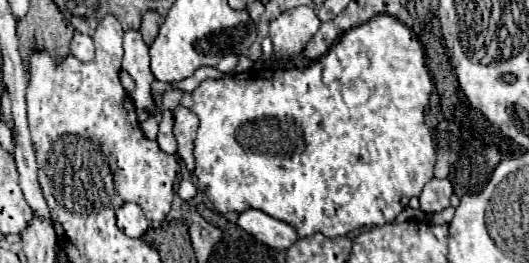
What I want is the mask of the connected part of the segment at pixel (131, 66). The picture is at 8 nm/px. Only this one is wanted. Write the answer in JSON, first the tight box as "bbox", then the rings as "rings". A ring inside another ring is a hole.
{"bbox":[123,30,155,112],"rings":[[[127,30],[123,40],[123,70],[131,74],[135,80],[135,92],[131,94],[137,108],[145,108],[151,112],[153,98],[151,98],[151,82],[155,80],[149,70],[149,48],[141,38],[139,30]]]}

